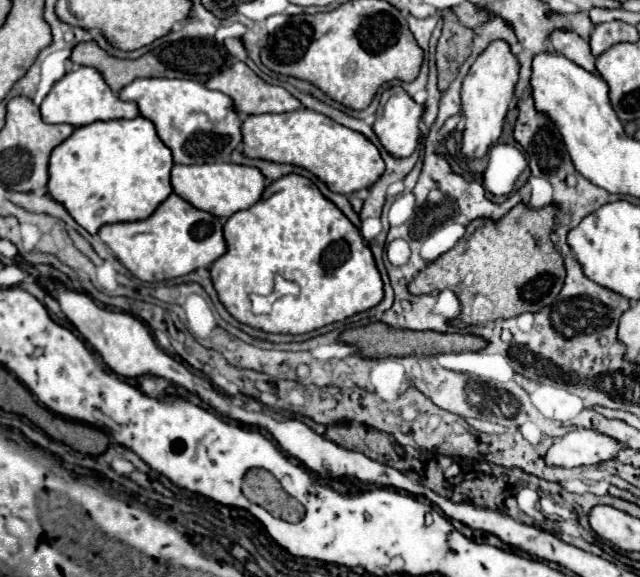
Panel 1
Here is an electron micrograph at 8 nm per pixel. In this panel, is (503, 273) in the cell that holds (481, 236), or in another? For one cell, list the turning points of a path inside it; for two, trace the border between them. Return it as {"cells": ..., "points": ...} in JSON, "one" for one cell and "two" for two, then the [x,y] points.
{"cells":"one","points":[[495,255]]}

